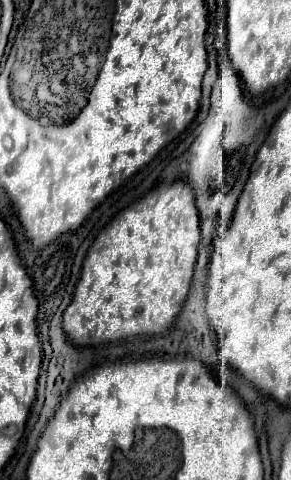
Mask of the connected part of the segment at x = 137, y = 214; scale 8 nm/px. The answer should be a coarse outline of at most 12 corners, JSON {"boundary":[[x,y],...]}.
{"boundary":[[185,181],[101,229],[63,329],[75,345],[157,335],[201,237]]}

